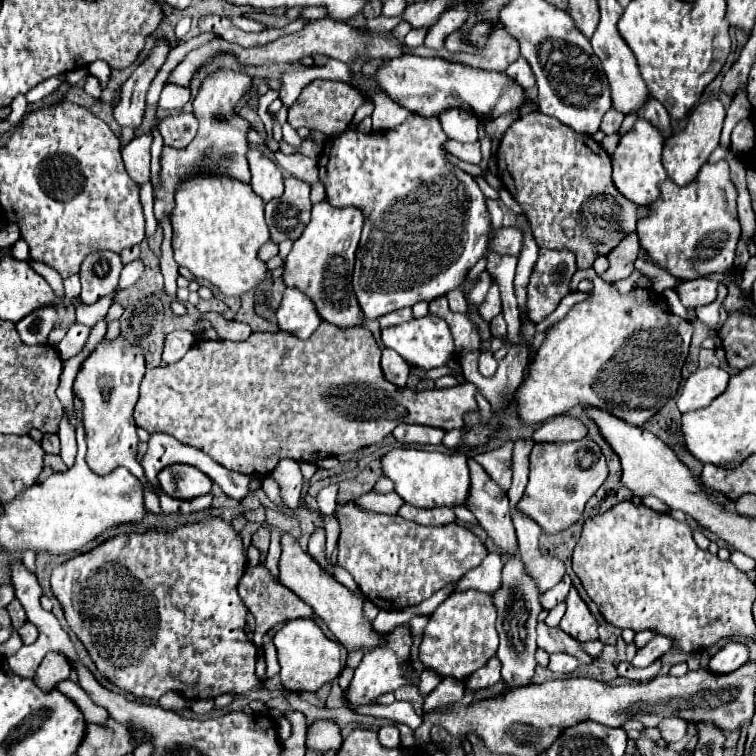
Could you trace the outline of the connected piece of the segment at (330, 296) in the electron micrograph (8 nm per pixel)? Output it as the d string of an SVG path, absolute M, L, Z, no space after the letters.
M321 200L313 204L311 222L303 230L303 236L295 240L293 250L285 260L283 272L285 284L297 286L305 294L313 296L313 302L317 304L321 318L339 326L363 326L363 316L355 292L349 292L355 250L359 246L363 222L365 216L359 208L355 206L335 208L329 204L329 200Z

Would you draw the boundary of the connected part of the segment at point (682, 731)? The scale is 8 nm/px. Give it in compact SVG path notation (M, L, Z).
M681 718L663 720L657 728L661 730L665 742L679 742L681 738L687 736L687 720L681 720Z

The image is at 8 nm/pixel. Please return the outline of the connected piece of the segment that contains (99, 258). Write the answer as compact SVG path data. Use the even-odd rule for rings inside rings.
M93 252L81 264L81 300L93 304L99 298L113 294L119 286L119 276L123 270L121 256L117 252Z

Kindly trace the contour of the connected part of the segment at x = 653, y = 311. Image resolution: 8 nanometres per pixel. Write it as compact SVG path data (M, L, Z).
M593 268L577 270L572 277L588 277L594 284L591 296L585 302L575 304L559 324L549 328L545 342L529 366L529 378L515 392L515 400L519 402L515 410L523 422L537 424L555 414L563 414L577 404L589 404L607 408L607 412L615 412L623 420L643 426L677 394L693 324L675 316L665 300L659 300L651 292L631 290L627 296L621 296L607 282L603 282Z

